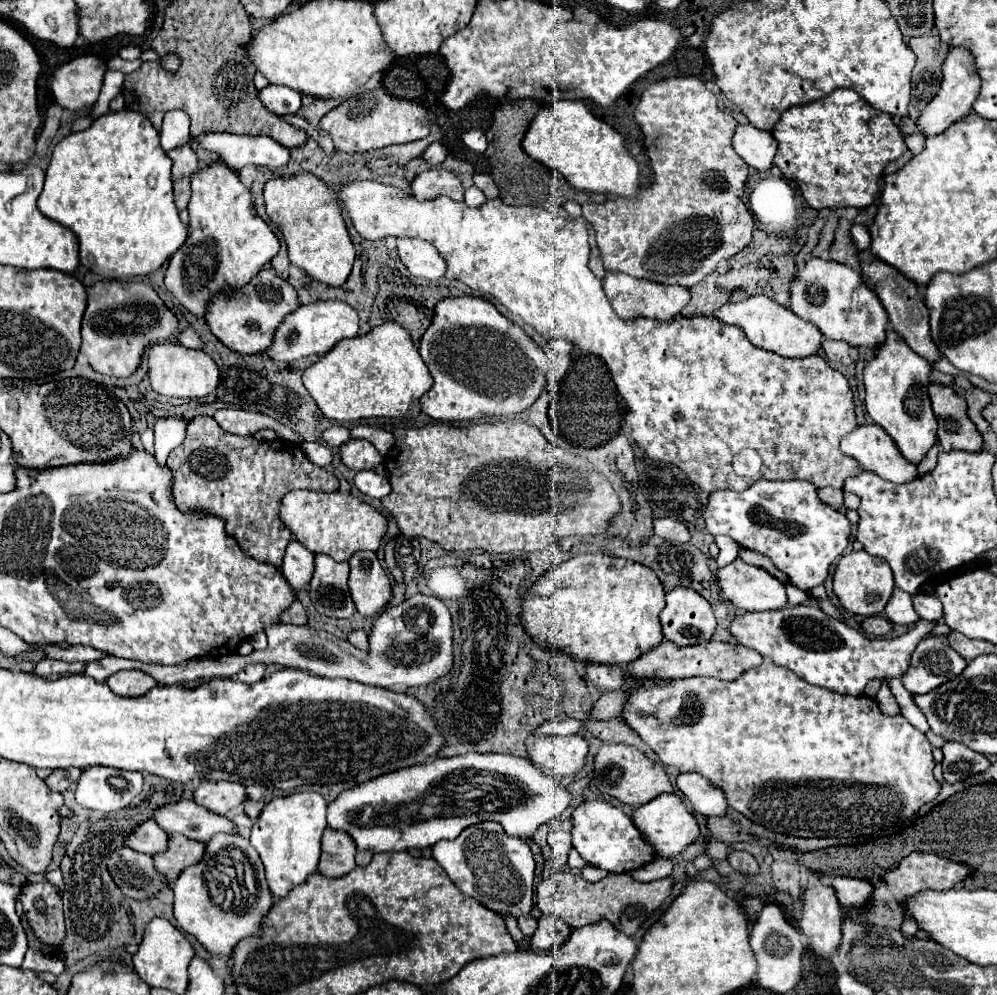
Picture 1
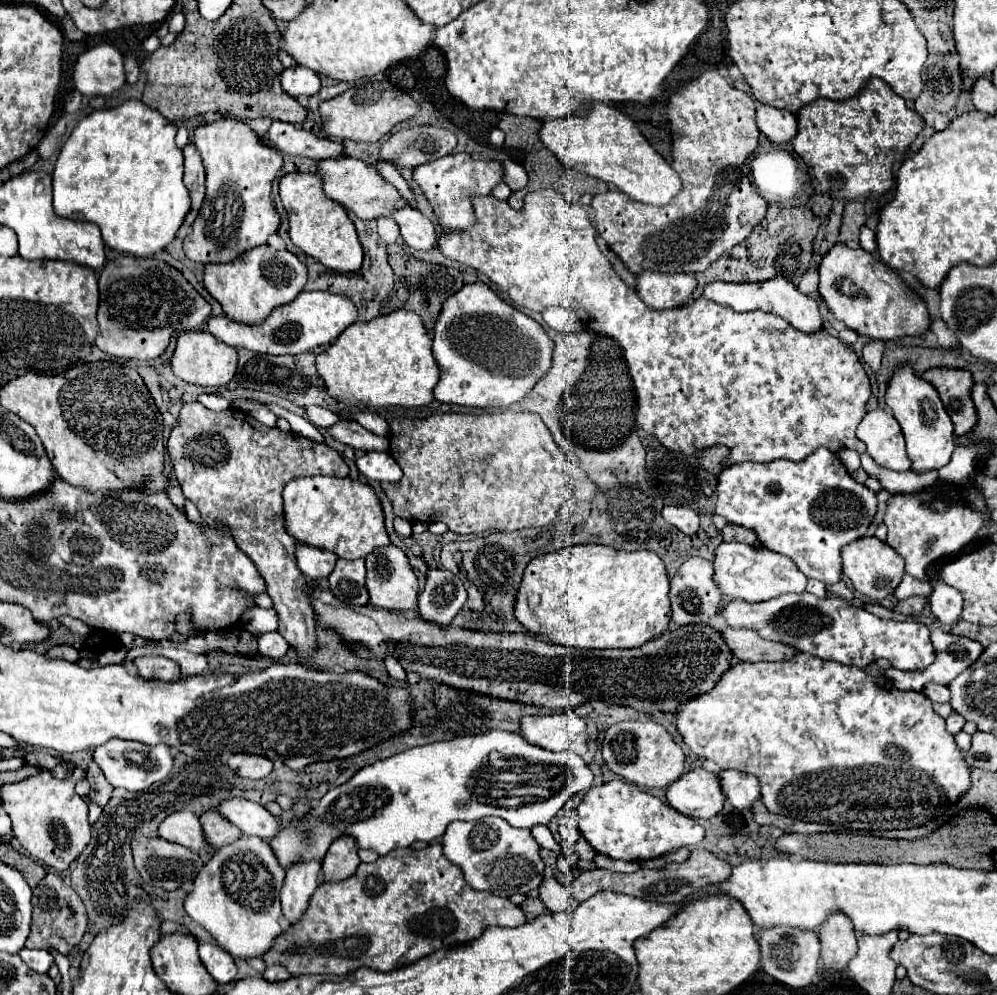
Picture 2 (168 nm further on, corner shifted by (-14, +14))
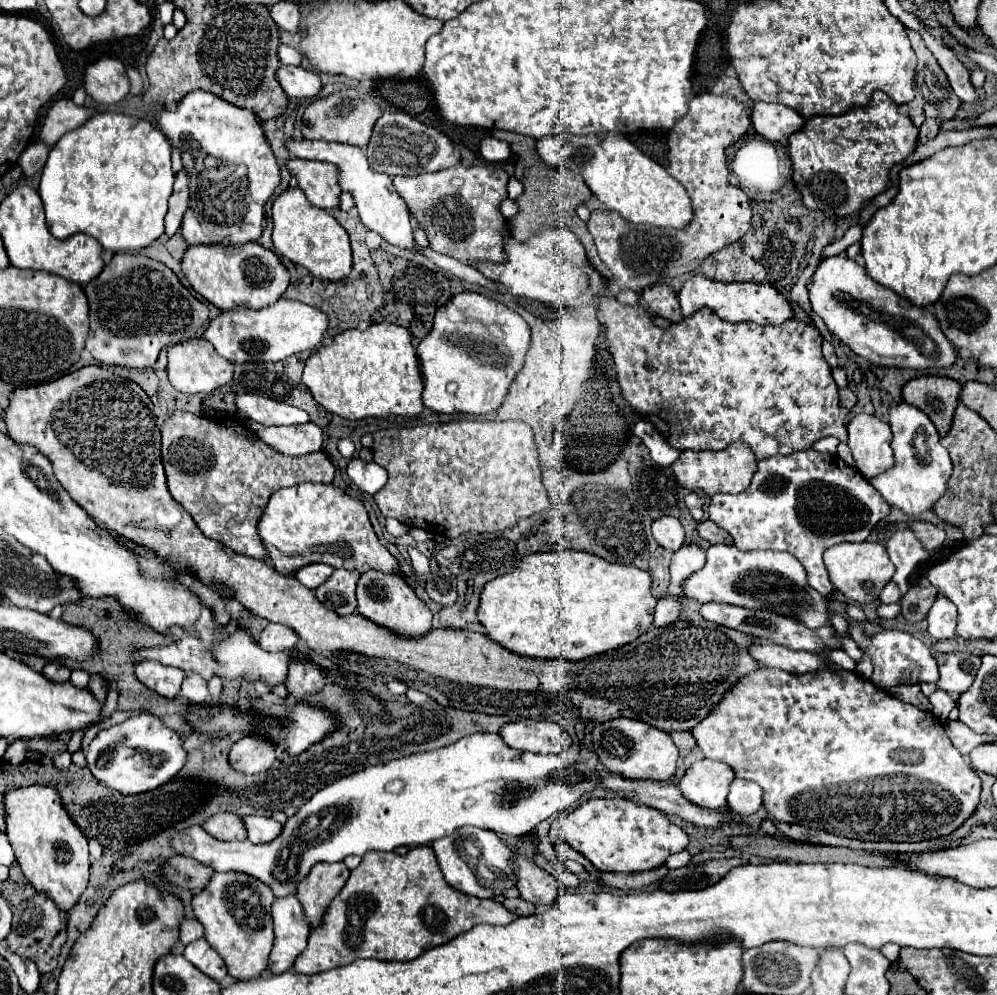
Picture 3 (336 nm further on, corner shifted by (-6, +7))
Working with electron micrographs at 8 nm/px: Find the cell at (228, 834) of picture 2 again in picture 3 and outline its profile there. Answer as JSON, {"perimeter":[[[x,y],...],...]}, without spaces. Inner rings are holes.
{"perimeter":[[[217,813],[217,815],[209,817],[203,823],[203,829],[219,841],[243,841],[243,839],[247,839],[241,817],[237,817],[233,813]]]}

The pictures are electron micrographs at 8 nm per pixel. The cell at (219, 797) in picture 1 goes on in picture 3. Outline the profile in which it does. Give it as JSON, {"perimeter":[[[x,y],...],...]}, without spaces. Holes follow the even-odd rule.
{"perimeter":[[[241,737],[229,751],[229,763],[235,771],[245,775],[257,775],[267,771],[275,761],[275,749],[255,737]]]}

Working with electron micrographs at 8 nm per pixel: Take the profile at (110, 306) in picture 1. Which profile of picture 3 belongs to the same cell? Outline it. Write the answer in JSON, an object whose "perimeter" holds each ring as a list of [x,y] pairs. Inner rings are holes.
{"perimeter":[[[117,253],[111,263],[107,263],[103,271],[85,285],[85,295],[91,305],[91,331],[85,347],[103,365],[121,365],[135,369],[153,367],[159,351],[165,345],[181,343],[195,337],[209,319],[207,305],[197,301],[169,267],[145,257],[143,253]]]}

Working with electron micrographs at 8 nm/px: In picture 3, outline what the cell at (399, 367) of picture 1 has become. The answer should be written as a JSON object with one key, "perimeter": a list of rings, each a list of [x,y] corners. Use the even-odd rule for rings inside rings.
{"perimeter":[[[373,323],[365,331],[349,329],[333,339],[329,347],[319,347],[305,363],[303,383],[313,393],[315,401],[325,407],[329,413],[341,415],[345,419],[363,419],[363,417],[407,416],[413,417],[423,411],[421,393],[423,379],[419,369],[417,351],[413,347],[411,333],[395,323]]]}

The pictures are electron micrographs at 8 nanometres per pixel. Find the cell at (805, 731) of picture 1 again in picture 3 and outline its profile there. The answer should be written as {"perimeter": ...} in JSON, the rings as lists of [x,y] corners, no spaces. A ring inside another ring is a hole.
{"perimeter":[[[825,661],[817,671],[809,671],[801,675],[787,673],[781,669],[759,667],[743,675],[725,693],[725,697],[709,711],[709,715],[701,723],[697,723],[689,733],[693,735],[705,759],[723,761],[729,767],[733,767],[735,777],[759,783],[763,789],[763,807],[767,809],[773,821],[781,821],[781,823],[797,823],[809,829],[823,829],[833,835],[843,835],[843,837],[861,839],[861,841],[925,841],[925,839],[937,839],[943,835],[949,835],[975,811],[975,805],[979,803],[981,779],[971,769],[971,765],[965,763],[961,753],[951,745],[943,723],[935,721],[933,713],[921,711],[911,703],[899,701],[885,689],[877,689],[869,679],[849,673],[841,669],[839,665],[835,665],[833,661]]]}

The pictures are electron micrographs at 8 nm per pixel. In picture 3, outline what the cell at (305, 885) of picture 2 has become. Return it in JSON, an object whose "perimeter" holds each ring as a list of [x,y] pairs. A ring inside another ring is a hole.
{"perimeter":[[[295,893],[275,899],[271,907],[275,925],[275,945],[269,955],[269,971],[281,975],[291,969],[295,957],[305,949],[309,939],[309,919]]]}

